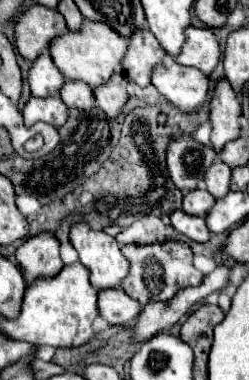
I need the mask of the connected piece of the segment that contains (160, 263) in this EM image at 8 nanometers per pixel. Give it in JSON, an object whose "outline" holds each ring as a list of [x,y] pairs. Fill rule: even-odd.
{"outline":[[[164,241],[154,245],[122,245],[122,253],[130,261],[130,273],[122,281],[122,289],[142,305],[150,301],[172,299],[178,289],[200,285],[204,277],[200,271],[194,269],[192,249],[184,241]]]}

